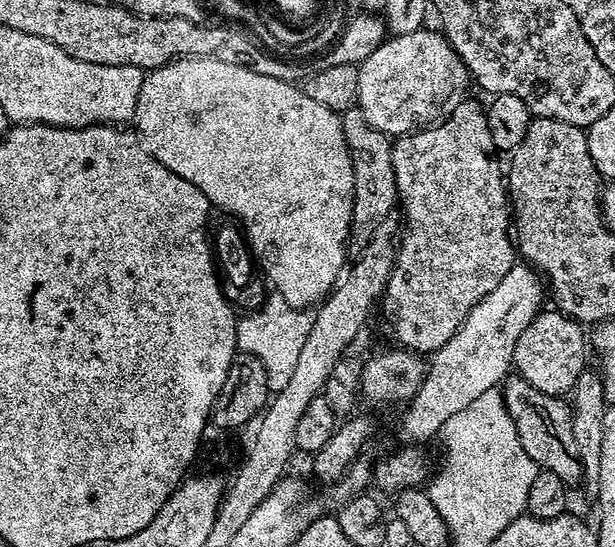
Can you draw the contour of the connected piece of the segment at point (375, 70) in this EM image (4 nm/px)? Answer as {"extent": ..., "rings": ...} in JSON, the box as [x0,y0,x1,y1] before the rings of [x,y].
{"extent":[356,28,469,136],"rings":[[[421,28],[414,32],[385,37],[383,44],[374,48],[374,52],[370,52],[370,56],[366,56],[366,60],[359,65],[356,105],[362,108],[362,116],[366,116],[366,124],[370,124],[370,128],[382,132],[385,136],[411,134],[413,130],[435,123],[445,109],[444,101],[452,97],[455,99],[457,97],[455,94],[464,85],[469,85],[468,69],[454,52],[447,38],[439,29],[428,29]]]}

